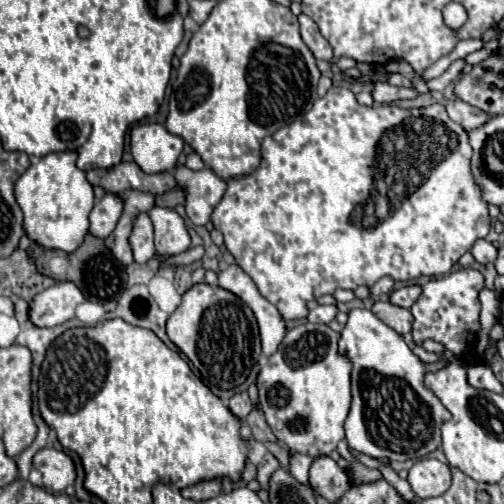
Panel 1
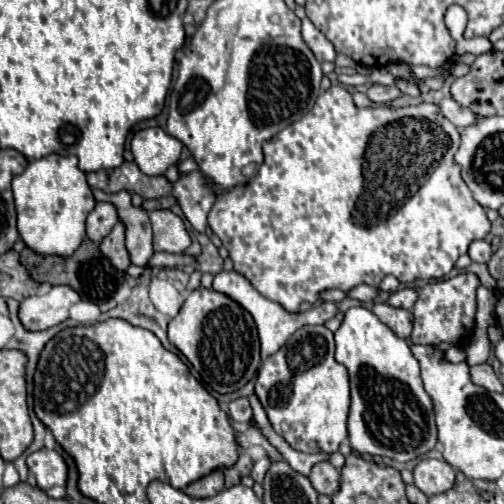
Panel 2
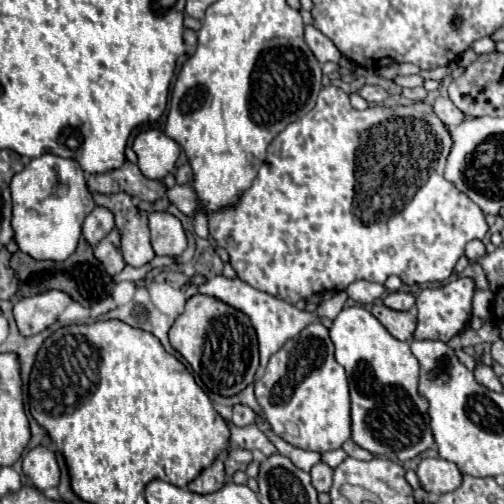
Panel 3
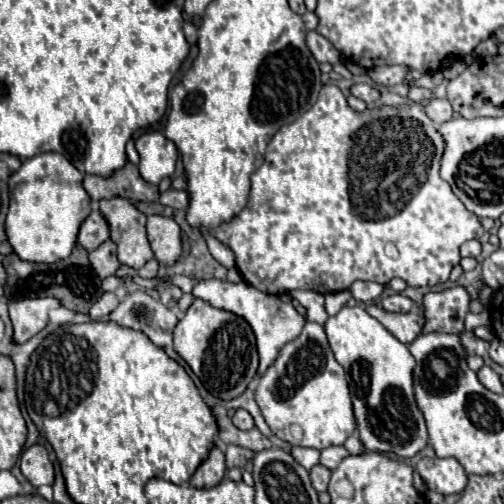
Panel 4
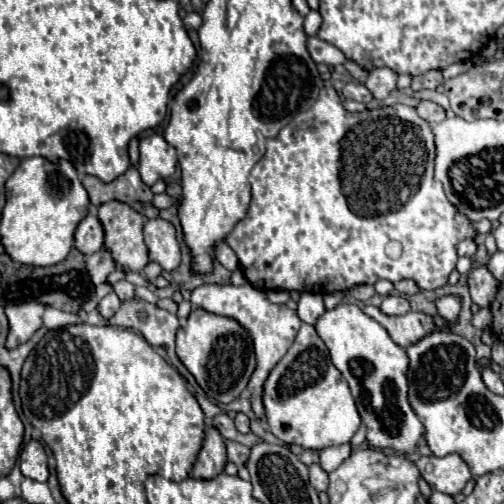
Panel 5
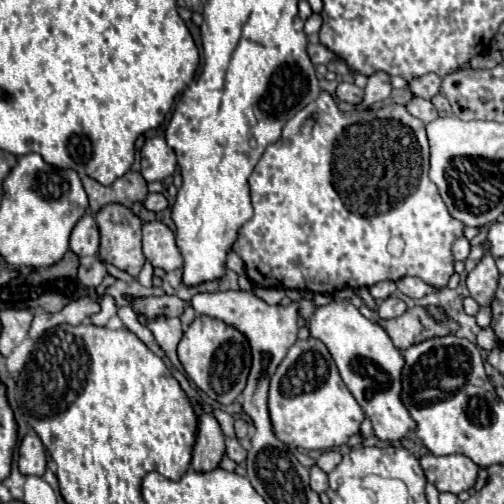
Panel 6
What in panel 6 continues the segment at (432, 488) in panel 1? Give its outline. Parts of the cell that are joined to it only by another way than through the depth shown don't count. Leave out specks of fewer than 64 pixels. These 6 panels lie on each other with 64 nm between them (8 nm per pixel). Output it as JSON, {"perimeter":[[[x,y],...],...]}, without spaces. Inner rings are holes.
{"perimeter":[[[426,454],[420,458],[420,466],[428,482],[432,482],[438,488],[438,492],[460,494],[464,490],[470,490],[476,484],[478,476],[478,466],[462,454],[452,456]]]}

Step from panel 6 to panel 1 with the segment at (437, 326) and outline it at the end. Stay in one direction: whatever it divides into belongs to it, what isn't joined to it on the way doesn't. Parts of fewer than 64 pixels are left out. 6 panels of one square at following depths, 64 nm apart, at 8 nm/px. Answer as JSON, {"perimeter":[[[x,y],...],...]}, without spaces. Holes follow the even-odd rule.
{"perimeter":[[[378,300],[378,302],[374,302],[372,312],[374,312],[384,324],[388,324],[390,328],[394,328],[398,334],[406,334],[406,332],[410,332],[410,328],[412,328],[412,314],[410,314],[410,310],[400,308],[400,306],[392,304],[392,302],[382,302],[382,300]]]}

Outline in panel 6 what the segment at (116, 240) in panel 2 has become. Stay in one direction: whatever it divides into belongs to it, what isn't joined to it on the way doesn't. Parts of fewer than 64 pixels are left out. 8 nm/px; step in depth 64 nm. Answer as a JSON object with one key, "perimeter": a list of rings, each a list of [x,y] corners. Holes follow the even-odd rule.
{"perimeter":[[[98,256],[82,258],[82,260],[80,260],[78,280],[80,280],[84,286],[90,286],[90,288],[100,286],[106,274],[108,274],[108,272],[106,272],[106,264],[104,264]]]}

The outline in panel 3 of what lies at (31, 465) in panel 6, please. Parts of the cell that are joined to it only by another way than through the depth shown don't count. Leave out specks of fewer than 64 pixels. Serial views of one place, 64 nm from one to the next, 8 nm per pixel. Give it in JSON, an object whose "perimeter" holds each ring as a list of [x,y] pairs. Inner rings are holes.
{"perimeter":[[[36,446],[24,456],[24,472],[38,490],[48,490],[60,482],[60,466],[56,454],[46,446]]]}

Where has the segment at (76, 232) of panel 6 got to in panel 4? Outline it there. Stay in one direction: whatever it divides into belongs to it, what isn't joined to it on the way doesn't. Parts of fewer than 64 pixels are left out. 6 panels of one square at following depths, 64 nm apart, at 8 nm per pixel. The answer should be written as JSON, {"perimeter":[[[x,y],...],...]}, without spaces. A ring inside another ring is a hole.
{"perimeter":[[[92,210],[92,214],[84,220],[84,224],[80,226],[80,234],[78,234],[78,242],[90,252],[94,248],[98,248],[104,240],[110,238],[110,228],[108,222],[104,220],[100,210]]]}

